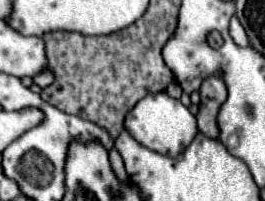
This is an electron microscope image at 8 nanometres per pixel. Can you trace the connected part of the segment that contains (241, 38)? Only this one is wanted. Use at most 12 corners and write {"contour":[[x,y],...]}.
{"contour":[[237,16],[231,18],[231,38],[239,46],[249,46],[247,32],[241,28]]}

